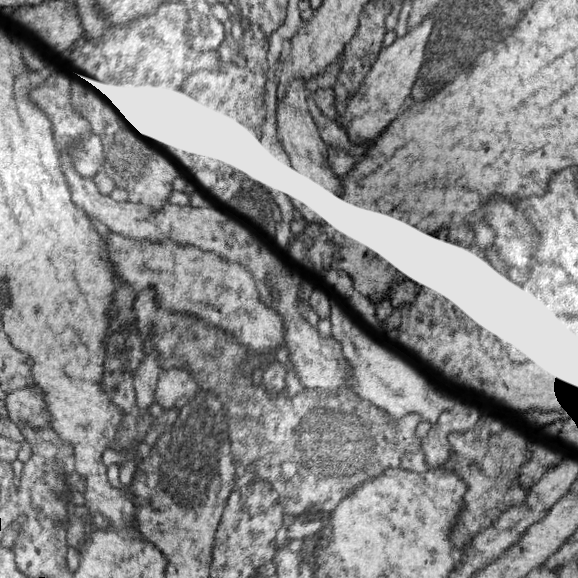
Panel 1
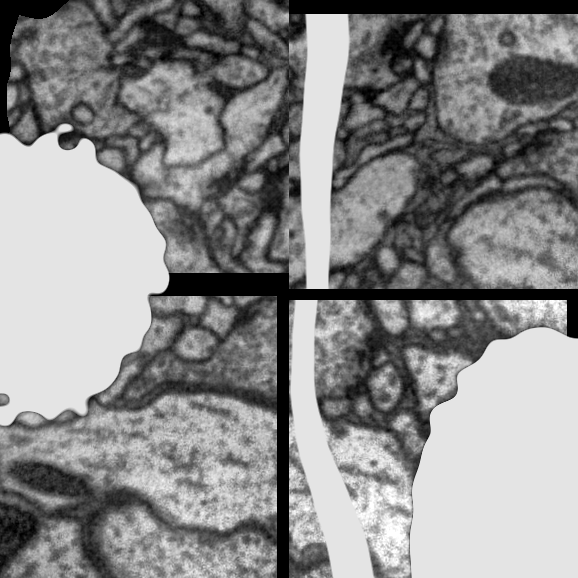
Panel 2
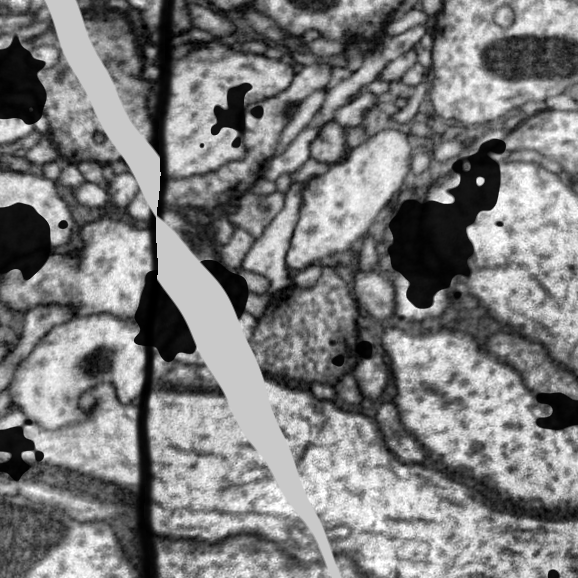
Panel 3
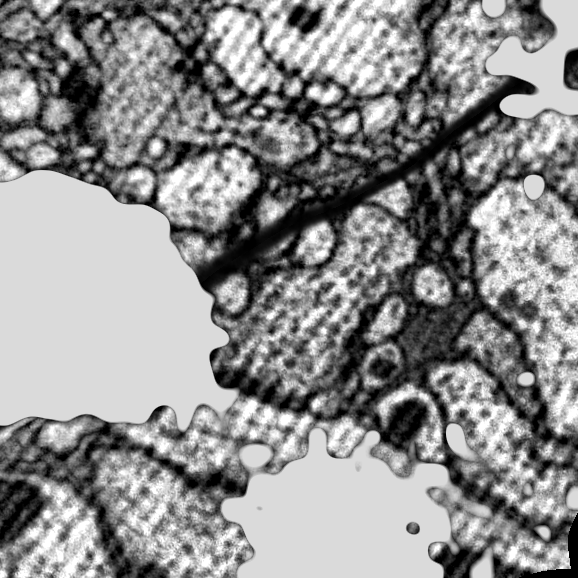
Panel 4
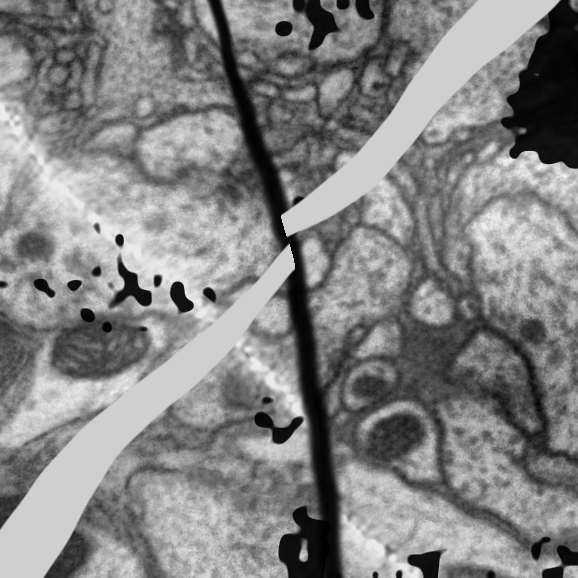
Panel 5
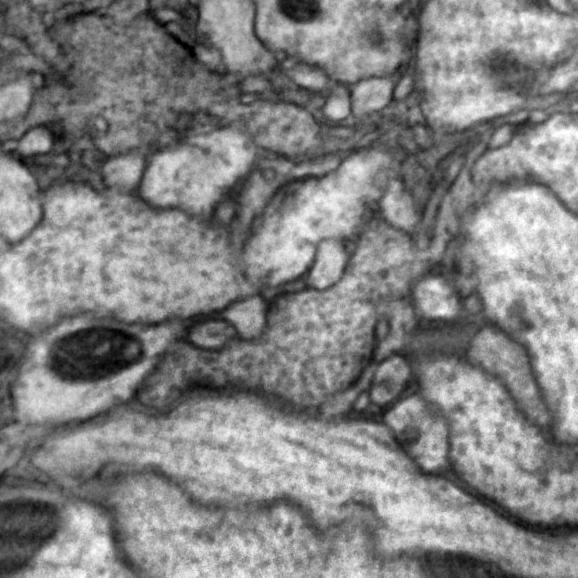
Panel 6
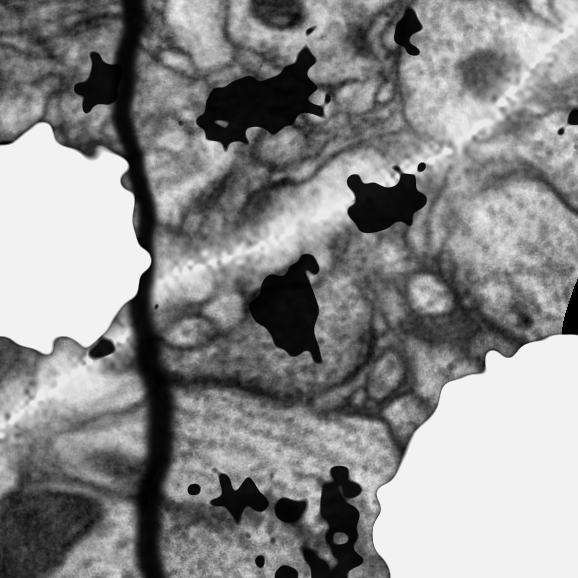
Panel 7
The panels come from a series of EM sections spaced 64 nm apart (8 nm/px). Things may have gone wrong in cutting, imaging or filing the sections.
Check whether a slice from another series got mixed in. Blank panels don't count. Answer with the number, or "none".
1

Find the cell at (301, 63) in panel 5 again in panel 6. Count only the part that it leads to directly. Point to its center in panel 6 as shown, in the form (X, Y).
(310, 78)

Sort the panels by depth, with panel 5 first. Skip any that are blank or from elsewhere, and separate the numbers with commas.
5, 4, 6, 7, 2, 3

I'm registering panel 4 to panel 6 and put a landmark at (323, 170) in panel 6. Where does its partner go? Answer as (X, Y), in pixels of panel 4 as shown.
(335, 189)

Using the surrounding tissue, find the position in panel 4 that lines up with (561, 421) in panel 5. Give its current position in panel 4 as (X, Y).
(555, 402)

